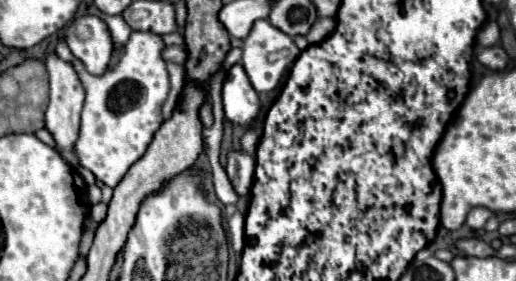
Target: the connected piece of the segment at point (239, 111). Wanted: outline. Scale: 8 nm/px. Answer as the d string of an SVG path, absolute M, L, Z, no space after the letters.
M234 65L226 73L222 87L222 103L224 103L226 119L236 125L250 127L258 119L260 97L252 89L242 65Z

